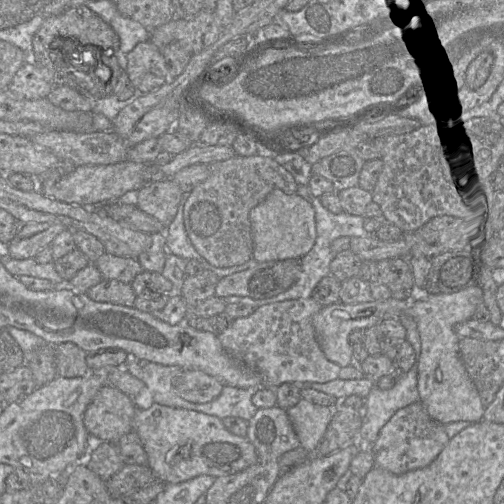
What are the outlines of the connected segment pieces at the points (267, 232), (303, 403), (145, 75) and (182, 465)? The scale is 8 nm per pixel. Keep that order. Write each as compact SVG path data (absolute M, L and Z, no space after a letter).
M274 189L249 214L253 239L253 258L259 262L301 258L307 254L316 241L315 211L310 202L297 193L287 194L280 189Z
M300 399L287 410L301 446L308 452L316 449L333 417L334 410L327 406Z
M150 40L138 43L126 55L126 73L140 94L155 91L169 80L164 56Z
M155 402L146 409L137 408L133 432L146 451L147 466L165 485L182 483L199 475L220 477L237 473L258 459L253 444L246 437L229 432L220 418L185 408Z

